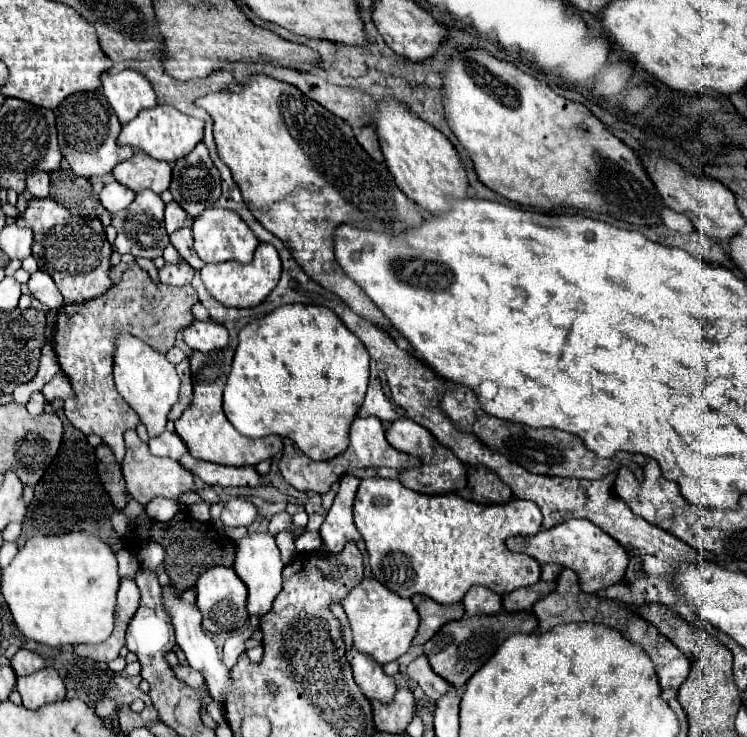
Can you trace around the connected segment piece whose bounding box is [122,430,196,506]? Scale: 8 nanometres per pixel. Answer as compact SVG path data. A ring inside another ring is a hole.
M126 430L124 432L124 440L126 440L126 458L122 462L122 474L126 480L126 488L128 494L140 502L142 506L146 506L152 498L156 496L164 496L164 498L180 498L182 492L186 490L196 490L194 480L192 480L192 472L188 472L180 462L176 460L166 460L166 458L158 458L152 456L148 450L148 444L142 442L136 433L136 430Z

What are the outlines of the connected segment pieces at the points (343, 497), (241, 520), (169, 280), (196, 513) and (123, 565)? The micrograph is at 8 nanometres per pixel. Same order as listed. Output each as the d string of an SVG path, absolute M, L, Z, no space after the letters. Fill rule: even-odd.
M344 474L340 480L340 488L338 494L334 498L332 508L328 510L328 516L320 528L322 532L322 540L326 542L328 550L332 554L342 552L344 544L350 540L360 540L360 532L356 530L354 524L354 516L352 516L352 504L354 504L354 496L356 496L356 488L358 488L358 478L352 474Z
M232 498L224 512L222 524L224 526L250 526L256 520L256 506L248 498Z
M182 262L180 266L178 264L166 264L160 270L160 282L162 284L172 284L172 286L190 284L192 276L194 276L194 268L190 264L186 264L186 262Z
M204 500L189 506L189 512L193 518L199 521L210 521L210 504Z
M120 550L118 552L118 562L120 562L120 578L126 578L126 576L134 578L134 574L136 574L136 570L140 566L138 558L128 550Z

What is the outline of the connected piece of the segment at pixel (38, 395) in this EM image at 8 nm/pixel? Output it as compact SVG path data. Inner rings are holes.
M34 392L34 394L30 396L30 402L26 404L26 408L28 408L28 412L30 412L32 416L38 416L38 414L44 412L44 404L46 404L46 402L48 402L48 400L44 398L42 392Z

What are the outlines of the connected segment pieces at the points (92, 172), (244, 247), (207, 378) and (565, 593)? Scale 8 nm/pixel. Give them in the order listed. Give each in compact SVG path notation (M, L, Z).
M102 90L92 92L76 92L70 94L56 110L56 130L62 156L68 160L70 168L78 176L100 176L112 172L112 168L120 162L118 158L118 144L116 138L120 134L120 120L110 108L108 100L104 98Z
M206 208L194 220L192 232L194 232L194 250L204 262L226 262L226 260L250 262L254 248L258 246L258 238L250 232L248 224L236 212L224 208Z
M232 346L222 348L220 352L192 352L190 370L194 382L194 398L186 412L174 422L178 436L186 442L188 452L194 458L210 460L210 462L228 462L230 466L256 466L266 458L274 458L282 454L282 438L266 436L266 438L248 438L240 434L222 412L222 390L228 380L228 372L232 366L234 350Z
M562 570L560 578L558 578L558 588L552 594L548 594L546 598L542 598L538 604L534 604L534 614L538 616L540 632L546 632L550 628L554 628L556 624L564 624L564 622L594 622L594 624L604 624L608 628L618 630L624 638L630 638L634 644L642 646L644 652L650 656L650 660L656 668L656 674L658 674L658 684L662 690L666 690L666 688L678 690L690 672L688 658L666 636L662 636L650 622L642 620L640 616L630 612L626 606L622 606L614 600L582 592L578 586L576 574L572 570Z

